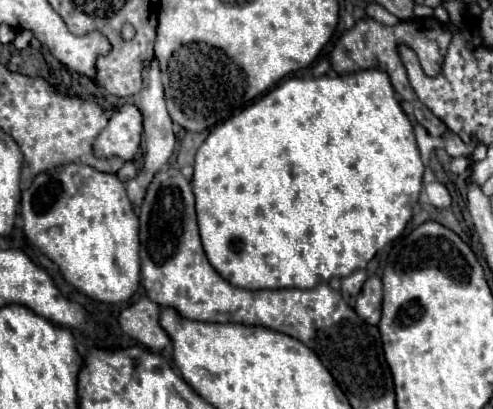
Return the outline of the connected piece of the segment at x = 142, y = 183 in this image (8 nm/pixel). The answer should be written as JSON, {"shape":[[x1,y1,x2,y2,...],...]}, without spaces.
{"shape":[[156,58,142,70,142,80,144,80,144,88,140,92,140,112,144,116,144,136,146,136,146,156,144,156,144,166,140,170,140,174,130,180,126,184,126,190,128,190,128,196,132,200,132,204,140,204,144,200,144,192,150,184,150,180,154,178,154,174,162,168,162,164,168,162,168,158,172,156,174,152,174,146,176,146,176,138,174,138,174,132,172,132,172,120,166,112,166,102,164,102,164,90,162,90,162,80,160,80,160,68,158,68,158,62]]}

